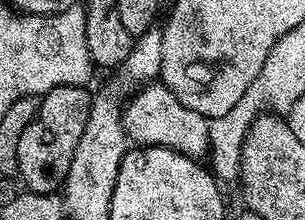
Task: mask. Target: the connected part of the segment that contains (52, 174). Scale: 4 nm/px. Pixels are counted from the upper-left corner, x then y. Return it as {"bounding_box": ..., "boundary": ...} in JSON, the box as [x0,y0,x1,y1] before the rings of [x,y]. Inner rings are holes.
{"bounding_box":[16,86,92,194],"boundary":[[[61,86],[41,95],[36,116],[32,124],[24,128],[16,148],[17,177],[22,178],[26,185],[23,187],[29,193],[57,194],[63,189],[76,146],[87,127],[92,99],[88,91],[86,86]]]}

